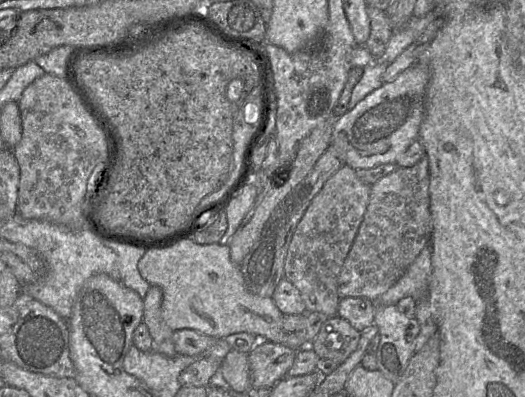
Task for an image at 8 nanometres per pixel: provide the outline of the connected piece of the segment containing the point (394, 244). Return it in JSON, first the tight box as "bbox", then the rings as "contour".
{"bbox":[338,156,431,300],"contour":[[[423,156],[415,165],[399,167],[371,185],[366,212],[338,277],[340,298],[375,300],[385,293],[430,242],[431,232],[429,162]]]}

